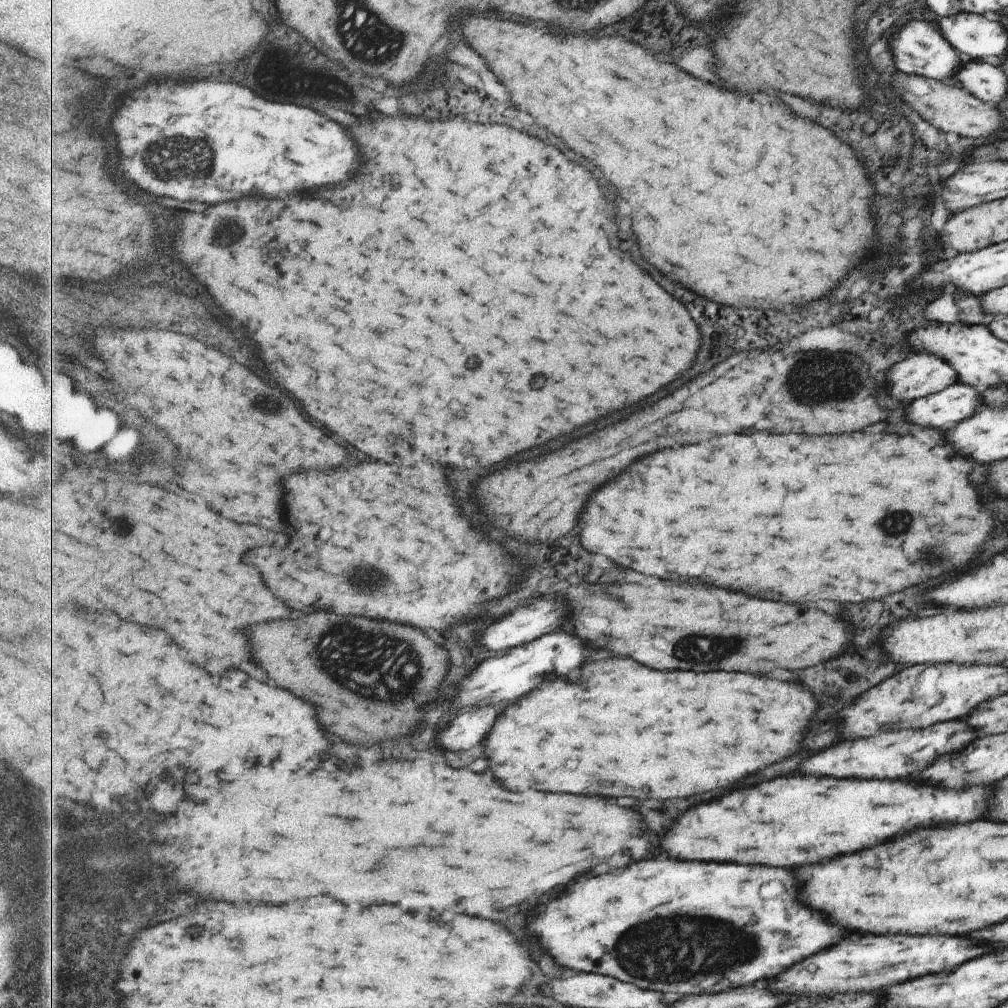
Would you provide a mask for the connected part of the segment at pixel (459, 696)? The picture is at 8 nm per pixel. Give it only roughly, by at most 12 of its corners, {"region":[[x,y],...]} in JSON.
{"region":[[567,632],[486,658],[455,708],[515,702],[547,678],[581,678],[593,650]]}

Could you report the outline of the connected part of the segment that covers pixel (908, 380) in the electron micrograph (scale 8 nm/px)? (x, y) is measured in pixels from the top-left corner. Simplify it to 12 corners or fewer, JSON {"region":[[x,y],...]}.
{"region":[[929,353],[886,369],[889,396],[905,404],[957,382]]}

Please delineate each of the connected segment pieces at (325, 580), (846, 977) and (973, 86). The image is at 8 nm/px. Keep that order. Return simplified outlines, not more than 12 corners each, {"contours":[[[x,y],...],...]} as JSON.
{"contours":[[[383,460],[283,480],[299,612],[445,630],[519,566],[443,474]],[[853,936],[769,990],[873,992],[989,950],[959,936]],[[963,59],[953,82],[984,103],[1005,96],[1003,67]]]}

